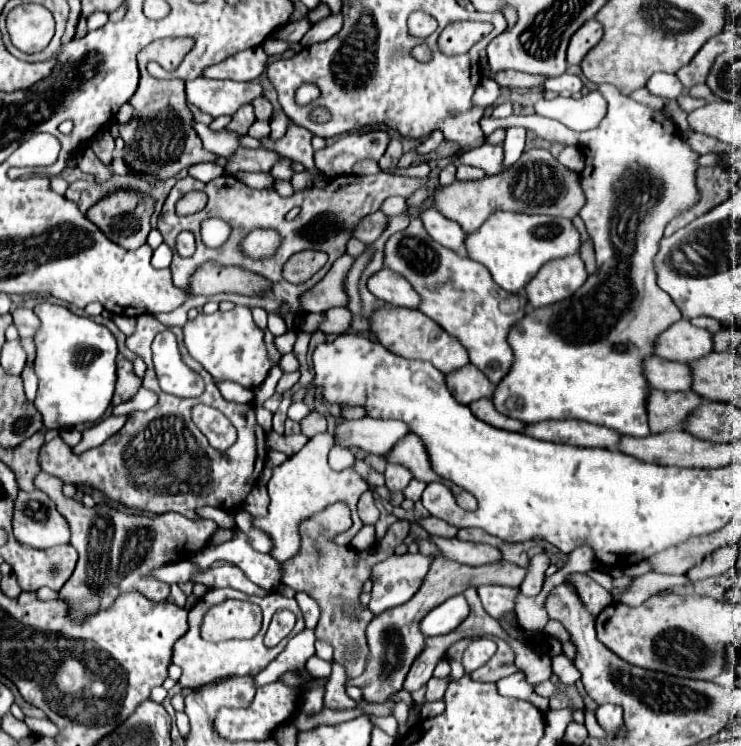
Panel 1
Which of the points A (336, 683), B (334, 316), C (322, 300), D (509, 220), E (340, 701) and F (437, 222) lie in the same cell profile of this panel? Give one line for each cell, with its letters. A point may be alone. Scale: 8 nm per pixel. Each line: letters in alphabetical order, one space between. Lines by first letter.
A E
B
C
D
F

